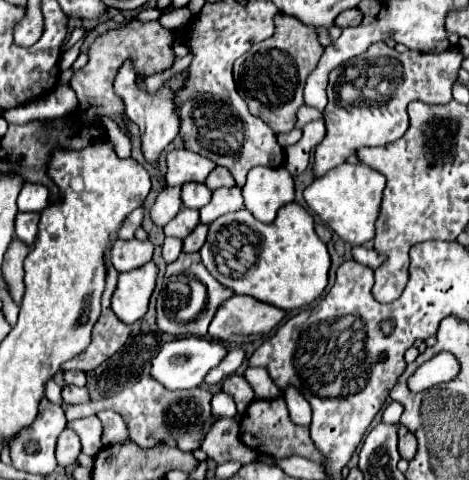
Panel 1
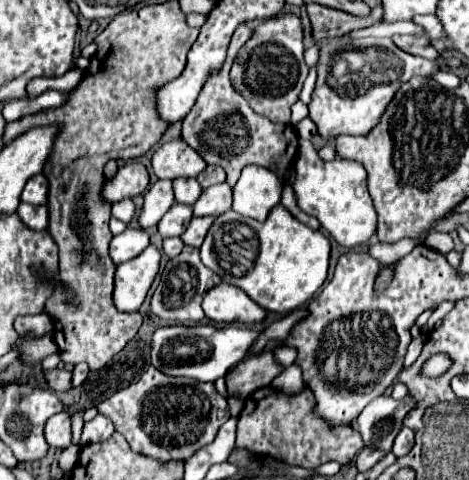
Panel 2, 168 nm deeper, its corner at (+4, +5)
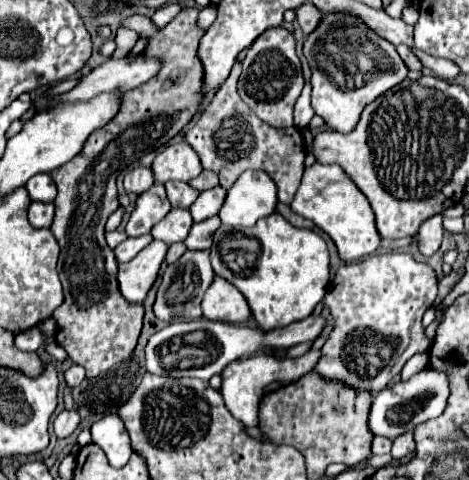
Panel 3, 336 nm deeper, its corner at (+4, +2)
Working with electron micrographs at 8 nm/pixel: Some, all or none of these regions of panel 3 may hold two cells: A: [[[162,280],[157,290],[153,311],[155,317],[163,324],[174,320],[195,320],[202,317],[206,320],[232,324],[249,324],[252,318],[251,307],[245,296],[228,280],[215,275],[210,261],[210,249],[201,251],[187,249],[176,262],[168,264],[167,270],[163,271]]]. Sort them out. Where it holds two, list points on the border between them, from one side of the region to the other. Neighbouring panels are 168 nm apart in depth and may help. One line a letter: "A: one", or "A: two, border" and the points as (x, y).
A: two, border (216, 276), (200, 301), (202, 316)

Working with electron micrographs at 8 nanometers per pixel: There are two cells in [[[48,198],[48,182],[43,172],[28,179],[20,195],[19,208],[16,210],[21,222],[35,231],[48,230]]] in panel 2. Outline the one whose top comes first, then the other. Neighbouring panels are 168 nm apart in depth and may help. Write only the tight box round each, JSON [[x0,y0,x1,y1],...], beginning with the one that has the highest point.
[[20,172,48,205],[16,202,49,231]]

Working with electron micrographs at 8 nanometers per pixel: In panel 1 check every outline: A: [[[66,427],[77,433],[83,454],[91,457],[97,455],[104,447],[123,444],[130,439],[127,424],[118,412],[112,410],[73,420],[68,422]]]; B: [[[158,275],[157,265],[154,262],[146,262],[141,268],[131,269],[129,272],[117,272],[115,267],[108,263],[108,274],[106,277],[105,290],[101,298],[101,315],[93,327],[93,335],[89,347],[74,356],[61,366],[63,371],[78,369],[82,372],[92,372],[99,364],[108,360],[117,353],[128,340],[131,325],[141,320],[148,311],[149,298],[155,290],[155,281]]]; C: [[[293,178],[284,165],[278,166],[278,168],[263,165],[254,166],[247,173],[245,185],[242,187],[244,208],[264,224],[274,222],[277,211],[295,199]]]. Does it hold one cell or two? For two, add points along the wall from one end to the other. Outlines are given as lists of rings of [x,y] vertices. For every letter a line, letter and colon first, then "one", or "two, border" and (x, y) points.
A: two, border (96, 414), (101, 424), (100, 440), (104, 446)
B: two, border (119, 272), (116, 285), (110, 297), (110, 307), (123, 322), (130, 325)
C: one

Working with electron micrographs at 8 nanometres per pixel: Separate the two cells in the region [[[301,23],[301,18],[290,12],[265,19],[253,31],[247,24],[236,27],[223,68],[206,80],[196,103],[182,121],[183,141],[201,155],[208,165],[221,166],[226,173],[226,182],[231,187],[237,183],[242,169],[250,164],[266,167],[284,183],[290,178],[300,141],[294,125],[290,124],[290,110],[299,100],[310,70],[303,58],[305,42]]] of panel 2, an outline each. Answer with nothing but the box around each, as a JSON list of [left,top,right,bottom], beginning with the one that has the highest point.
[[230,13,309,124],[182,24,300,187]]

